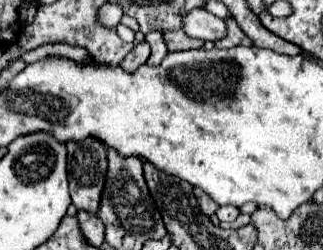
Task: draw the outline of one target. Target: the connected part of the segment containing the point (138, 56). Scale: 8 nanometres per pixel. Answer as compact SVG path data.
M142 41L142 43L138 43L138 45L124 57L124 61L120 63L120 67L122 67L124 71L136 71L140 65L146 63L148 55L150 55L150 45L148 45L146 41Z

